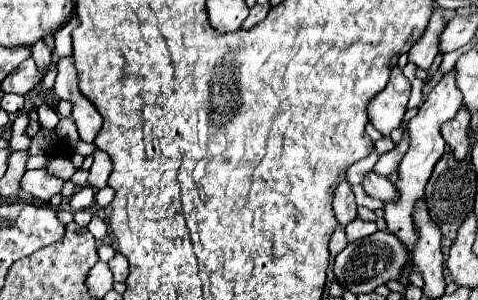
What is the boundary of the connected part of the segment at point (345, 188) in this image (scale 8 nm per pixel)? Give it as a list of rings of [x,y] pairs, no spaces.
[[[343,180],[337,190],[335,190],[335,200],[333,200],[333,210],[341,226],[347,226],[351,220],[357,218],[357,206],[355,206],[355,196],[351,192],[351,184]]]

